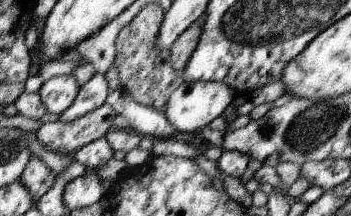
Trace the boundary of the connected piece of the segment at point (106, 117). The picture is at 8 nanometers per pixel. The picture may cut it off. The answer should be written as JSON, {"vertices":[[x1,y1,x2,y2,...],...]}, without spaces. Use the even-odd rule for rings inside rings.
{"vertices":[[105,102,73,122,43,123,36,131,35,140,45,150,71,157,83,145,104,137,113,128,114,115,114,110]]}

